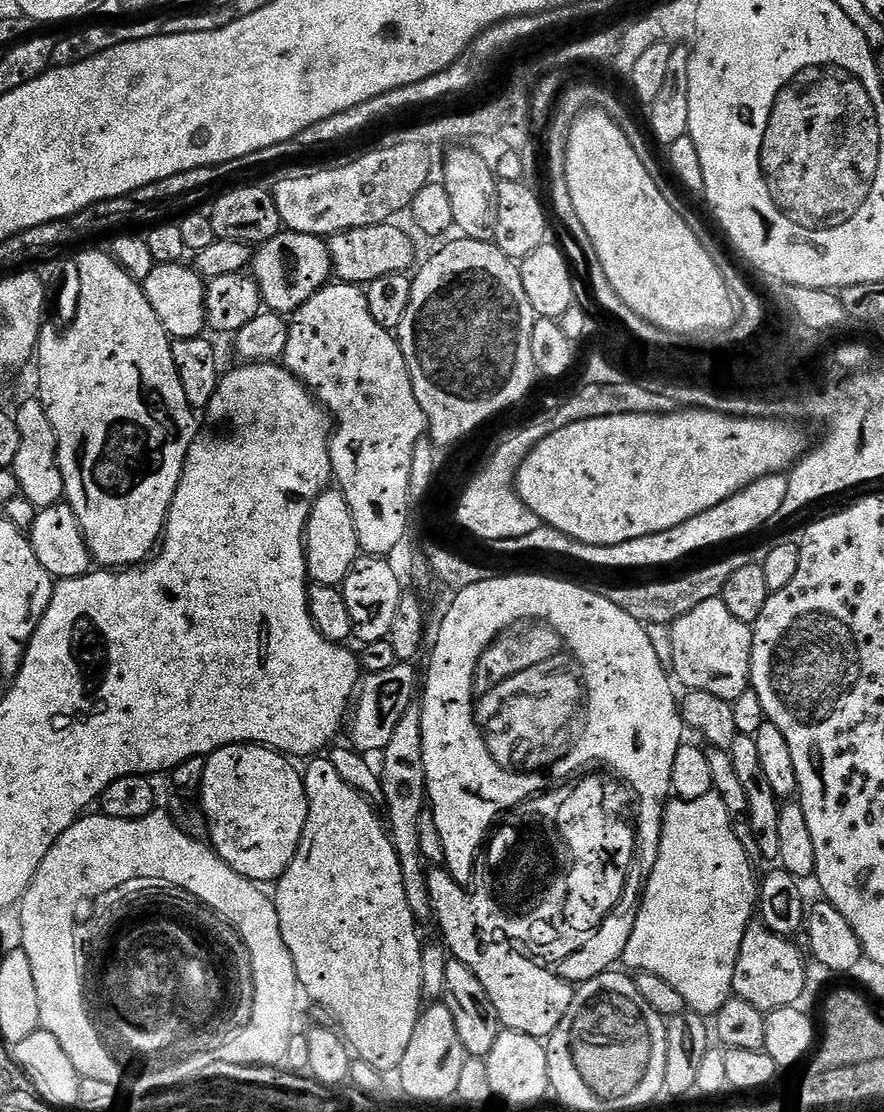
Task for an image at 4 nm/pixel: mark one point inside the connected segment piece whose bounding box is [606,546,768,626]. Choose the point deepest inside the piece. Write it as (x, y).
(662, 603)

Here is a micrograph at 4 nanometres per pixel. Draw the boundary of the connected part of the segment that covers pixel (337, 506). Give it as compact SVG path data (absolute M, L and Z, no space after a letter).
M338 490L323 492L314 502L304 535L308 579L312 584L340 588L362 555L358 542L358 530L354 530L354 518L346 498Z

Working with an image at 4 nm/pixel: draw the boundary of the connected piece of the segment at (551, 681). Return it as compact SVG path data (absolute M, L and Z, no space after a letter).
M561 654L546 658L546 662L534 662L534 666L518 670L518 674L506 678L506 682L498 682L494 690L483 693L475 701L474 707L480 733L498 766L521 772L540 772L551 769L555 760L561 760L568 753L582 727L586 707L584 681L577 661L571 655Z

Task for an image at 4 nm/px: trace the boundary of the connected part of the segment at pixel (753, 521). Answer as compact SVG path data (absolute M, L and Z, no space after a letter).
M787 475L767 476L756 480L738 494L726 498L718 506L706 510L706 514L698 514L682 522L682 526L665 532L656 532L653 536L634 538L630 542L618 542L618 546L612 546L612 570L660 568L663 564L674 563L675 560L684 560L703 548L712 548L715 544L728 544L739 536L748 536L755 528L760 528L780 516L782 502L786 502L787 489Z

